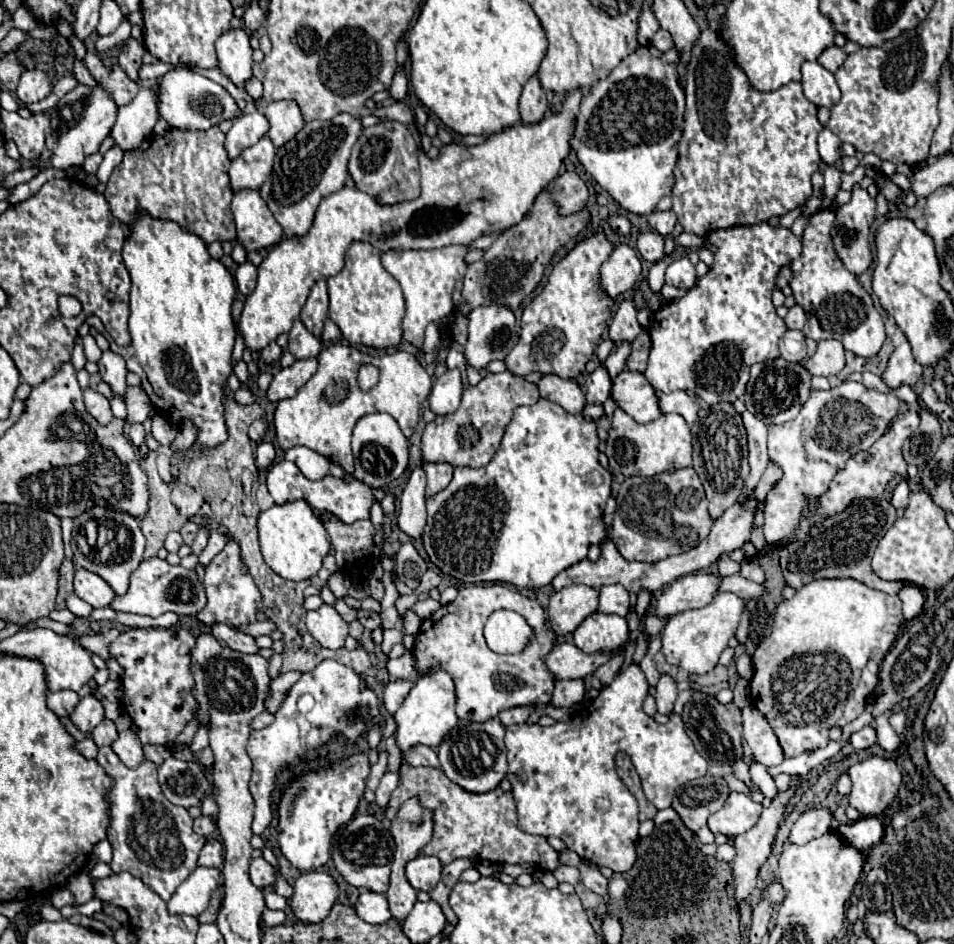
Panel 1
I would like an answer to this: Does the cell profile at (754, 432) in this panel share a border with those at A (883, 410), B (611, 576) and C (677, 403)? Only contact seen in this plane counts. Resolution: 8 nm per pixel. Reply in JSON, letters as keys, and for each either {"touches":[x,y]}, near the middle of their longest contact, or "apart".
{"A":{"touches":[767,443]},"B":{"touches":[746,499]},"C":"apart"}

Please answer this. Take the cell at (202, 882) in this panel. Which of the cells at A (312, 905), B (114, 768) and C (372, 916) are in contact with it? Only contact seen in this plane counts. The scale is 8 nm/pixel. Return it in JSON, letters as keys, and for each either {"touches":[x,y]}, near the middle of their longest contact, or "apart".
{"A":"apart","B":{"touches":[180,884]},"C":"apart"}

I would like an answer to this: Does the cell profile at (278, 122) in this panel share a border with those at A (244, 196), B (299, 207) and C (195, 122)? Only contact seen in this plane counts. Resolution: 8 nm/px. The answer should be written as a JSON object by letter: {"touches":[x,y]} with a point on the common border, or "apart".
{"A":"apart","B":{"touches":[292,138]},"C":"apart"}

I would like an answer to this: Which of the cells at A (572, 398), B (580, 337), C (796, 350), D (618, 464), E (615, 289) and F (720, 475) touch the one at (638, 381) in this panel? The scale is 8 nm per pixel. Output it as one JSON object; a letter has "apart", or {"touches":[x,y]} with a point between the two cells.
{"A":"apart","B":"apart","C":"apart","D":{"touches":[634,419]},"E":"apart","F":"apart"}

